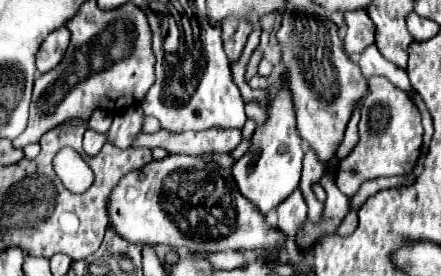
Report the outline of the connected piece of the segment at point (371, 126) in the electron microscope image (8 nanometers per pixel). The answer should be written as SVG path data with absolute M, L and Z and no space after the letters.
M370 77L368 83L370 89L360 107L360 125L358 125L360 141L338 163L334 177L338 189L348 197L356 193L358 187L368 179L411 173L422 145L420 113L410 95L392 85L386 77Z

